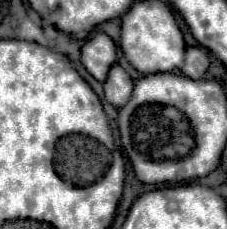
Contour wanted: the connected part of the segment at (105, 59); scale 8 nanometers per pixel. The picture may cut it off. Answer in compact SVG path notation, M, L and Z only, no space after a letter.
M95 33L81 47L81 63L101 83L105 81L105 77L107 77L107 73L115 61L117 61L115 43L105 33Z

